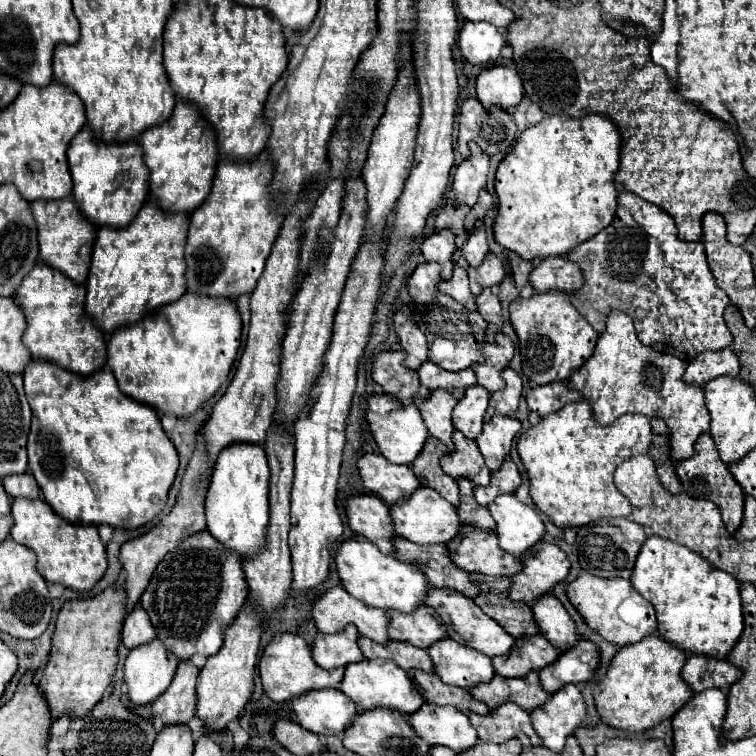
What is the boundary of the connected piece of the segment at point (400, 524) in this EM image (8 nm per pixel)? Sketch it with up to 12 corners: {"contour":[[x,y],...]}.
{"contour":[[421,486],[393,504],[397,536],[447,544],[461,530],[457,508]]}

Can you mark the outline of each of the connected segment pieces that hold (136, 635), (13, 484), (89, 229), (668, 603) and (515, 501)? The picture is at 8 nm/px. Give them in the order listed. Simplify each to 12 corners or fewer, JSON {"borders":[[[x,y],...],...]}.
{"borders":[[[135,606],[127,614],[121,642],[131,650],[149,644],[155,630],[147,612]],[[25,474],[5,476],[3,488],[11,498],[37,500],[41,490]],[[73,198],[37,200],[41,262],[85,284],[95,226]],[[659,536],[633,588],[659,636],[725,658],[743,632],[739,582]],[[515,494],[487,508],[499,546],[515,558],[545,534]]]}

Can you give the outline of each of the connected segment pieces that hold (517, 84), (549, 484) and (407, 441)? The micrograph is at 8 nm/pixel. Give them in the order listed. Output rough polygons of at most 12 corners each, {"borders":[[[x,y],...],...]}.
{"borders":[[[507,66],[477,76],[477,100],[513,108],[523,98],[521,78]],[[587,400],[517,440],[553,524],[629,516],[615,468],[653,444],[651,418],[609,426]],[[389,394],[367,400],[381,454],[411,466],[429,432],[413,404]]]}

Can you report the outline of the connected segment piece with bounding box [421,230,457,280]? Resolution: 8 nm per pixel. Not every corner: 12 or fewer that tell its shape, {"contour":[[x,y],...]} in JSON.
{"contour":[[435,232],[421,244],[427,262],[439,262],[443,280],[451,278],[455,236]]}

